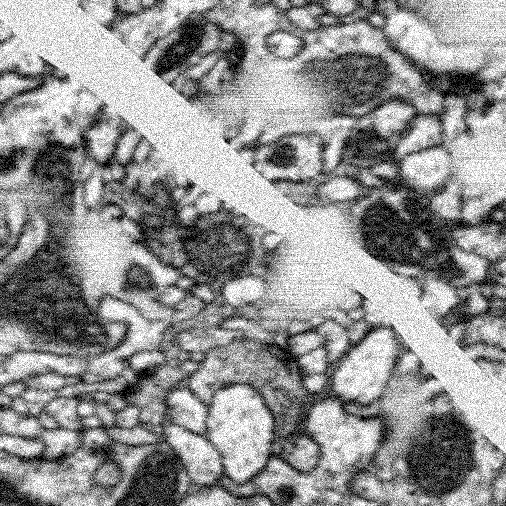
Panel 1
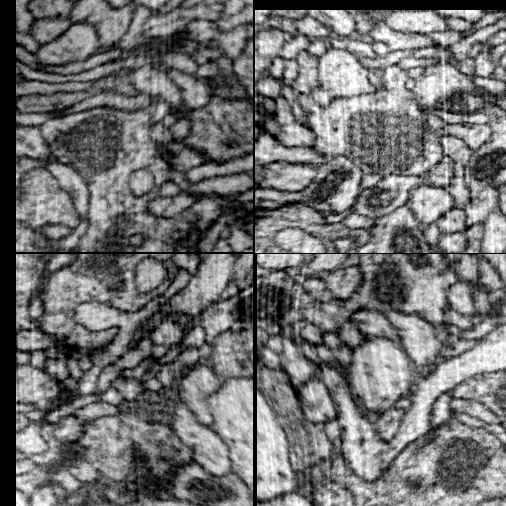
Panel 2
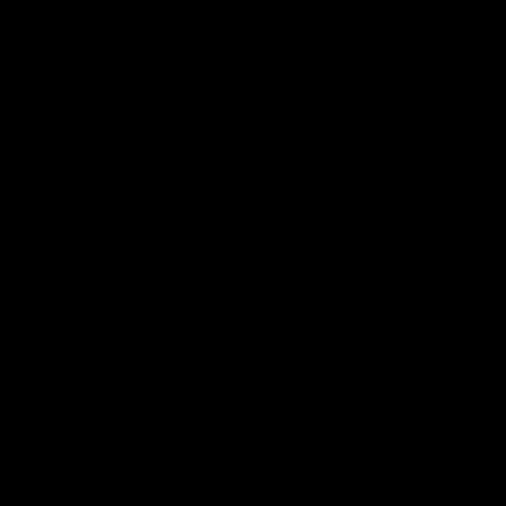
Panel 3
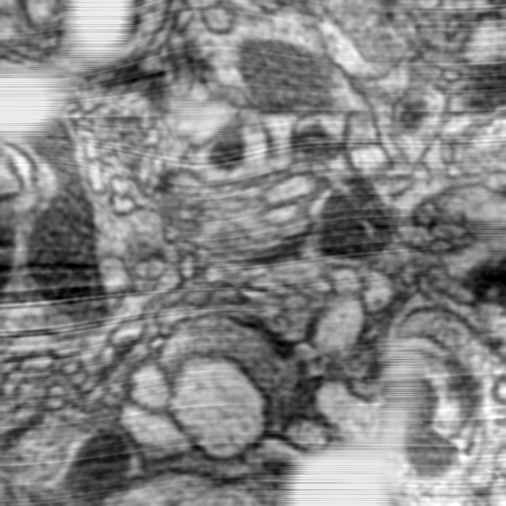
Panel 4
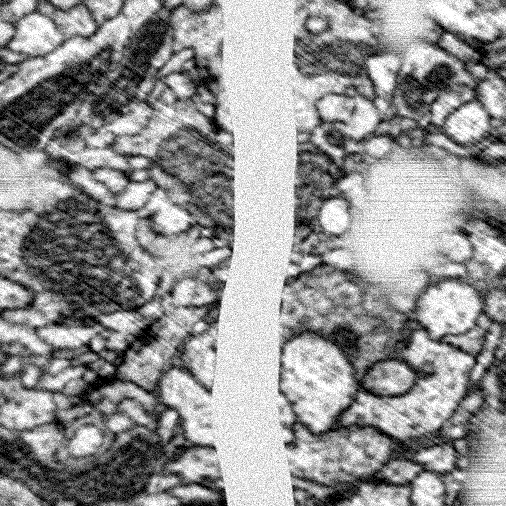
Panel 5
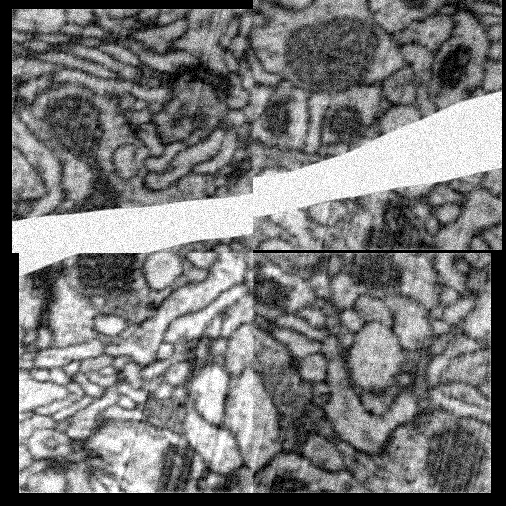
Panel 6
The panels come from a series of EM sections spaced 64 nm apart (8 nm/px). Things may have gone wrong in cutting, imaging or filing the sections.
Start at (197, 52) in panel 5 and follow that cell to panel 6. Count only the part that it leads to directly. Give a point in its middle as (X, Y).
(332, 42)

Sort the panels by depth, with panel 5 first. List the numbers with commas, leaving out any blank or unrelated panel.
5, 1, 4, 6, 2

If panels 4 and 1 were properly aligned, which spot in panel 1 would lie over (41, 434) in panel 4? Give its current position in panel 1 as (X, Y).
(93, 453)

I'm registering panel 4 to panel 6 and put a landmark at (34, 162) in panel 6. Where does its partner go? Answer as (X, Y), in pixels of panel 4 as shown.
(6, 161)

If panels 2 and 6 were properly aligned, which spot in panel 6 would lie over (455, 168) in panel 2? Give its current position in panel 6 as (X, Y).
(418, 74)

